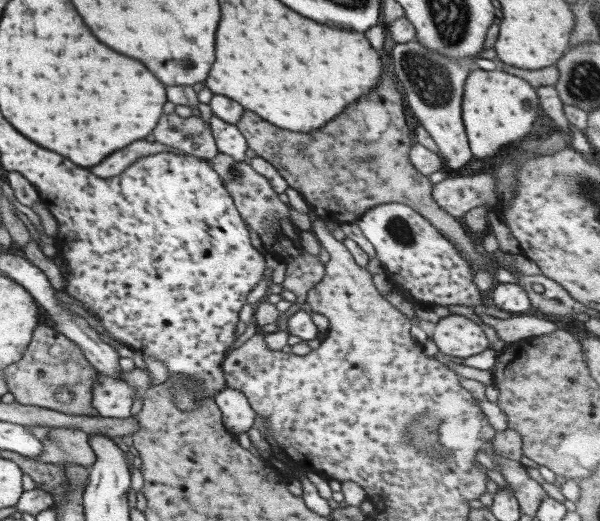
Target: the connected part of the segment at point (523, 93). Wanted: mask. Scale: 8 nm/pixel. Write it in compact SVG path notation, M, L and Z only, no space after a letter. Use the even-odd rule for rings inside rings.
M473 71L463 87L461 119L467 133L467 143L472 157L488 165L496 162L497 155L521 141L533 127L533 119L539 113L537 97L533 89L520 77L511 77L503 71Z

